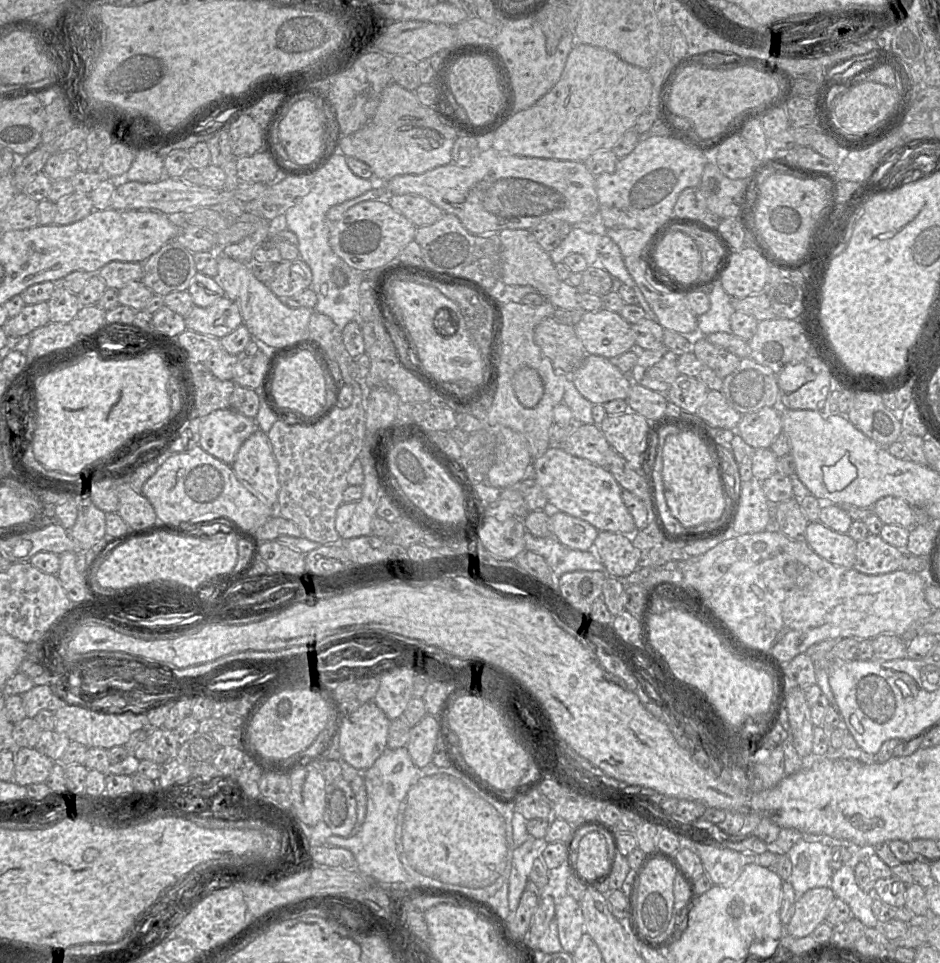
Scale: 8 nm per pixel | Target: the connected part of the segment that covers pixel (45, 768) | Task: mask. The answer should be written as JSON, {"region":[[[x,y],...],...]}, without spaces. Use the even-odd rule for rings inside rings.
{"region":[[[15,748],[13,781],[21,786],[43,783],[54,763],[36,748]]]}

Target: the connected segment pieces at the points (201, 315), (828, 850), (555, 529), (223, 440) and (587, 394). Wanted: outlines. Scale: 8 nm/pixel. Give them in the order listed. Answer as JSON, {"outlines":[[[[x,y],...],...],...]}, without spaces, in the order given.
{"outlines":[[[[225,295],[208,307],[194,305],[187,316],[182,317],[184,317],[187,330],[213,336],[219,339],[231,333],[242,324],[239,306]]],[[[799,840],[788,852],[792,863],[792,873],[788,881],[793,886],[796,894],[796,900],[810,889],[829,886],[830,880],[834,874],[830,867],[832,858],[832,848],[819,842],[806,842]]],[[[550,510],[550,529],[561,544],[573,550],[593,550],[599,531],[588,522]]],[[[232,408],[218,409],[201,420],[199,446],[231,466],[243,442],[257,430],[255,419]]],[[[586,355],[579,368],[569,376],[578,392],[593,405],[627,400],[632,381],[611,360]]]]}

